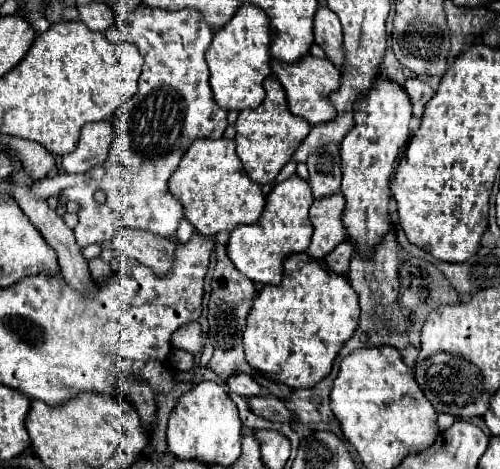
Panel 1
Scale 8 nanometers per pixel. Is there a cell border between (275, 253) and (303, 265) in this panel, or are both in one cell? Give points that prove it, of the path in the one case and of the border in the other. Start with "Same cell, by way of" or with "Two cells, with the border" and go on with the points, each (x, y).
Two cells, with the border (265, 285), (281, 283), (283, 275), (283, 262), (285, 261), (285, 258), (287, 258), (288, 255), (306, 252)

